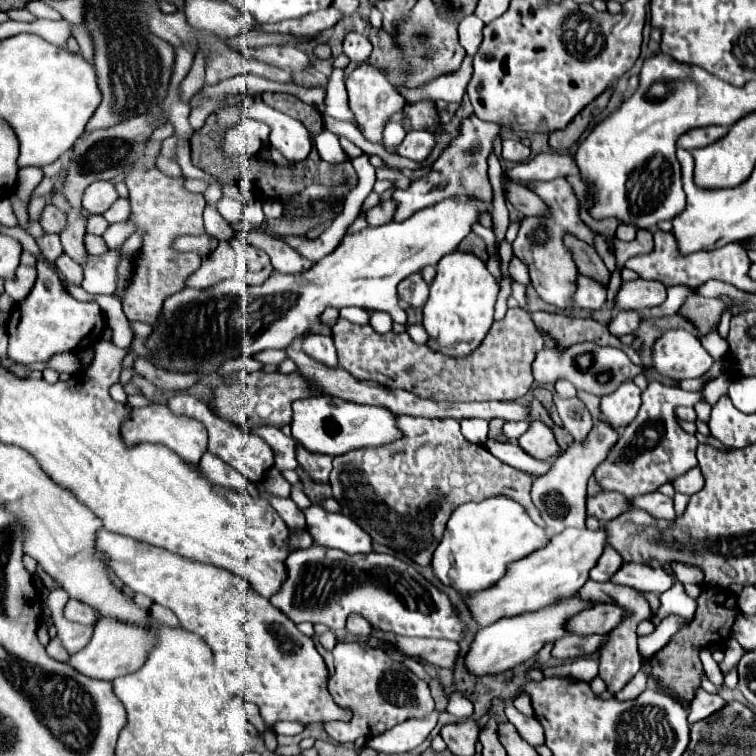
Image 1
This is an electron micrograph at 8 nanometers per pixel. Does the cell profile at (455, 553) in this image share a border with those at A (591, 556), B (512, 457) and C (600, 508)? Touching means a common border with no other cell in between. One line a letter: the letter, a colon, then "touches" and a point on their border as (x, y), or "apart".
A: touches (507, 566)
B: apart
C: apart

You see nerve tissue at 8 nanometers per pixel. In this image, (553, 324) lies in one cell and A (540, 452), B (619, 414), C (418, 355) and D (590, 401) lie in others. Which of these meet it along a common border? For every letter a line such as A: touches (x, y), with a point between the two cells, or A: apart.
A: apart
B: apart
C: touches (534, 323)
D: apart

